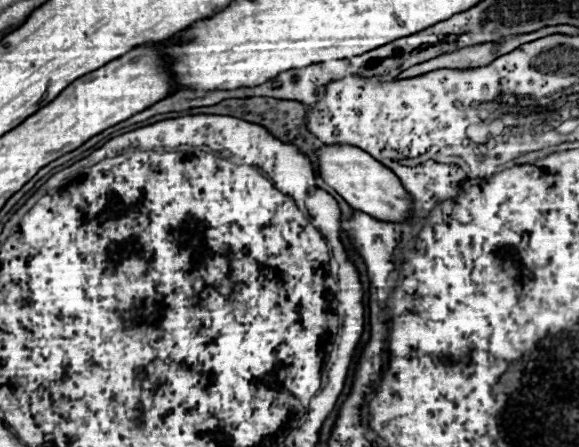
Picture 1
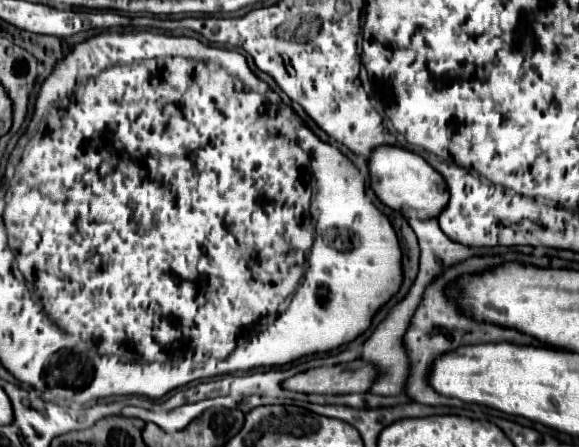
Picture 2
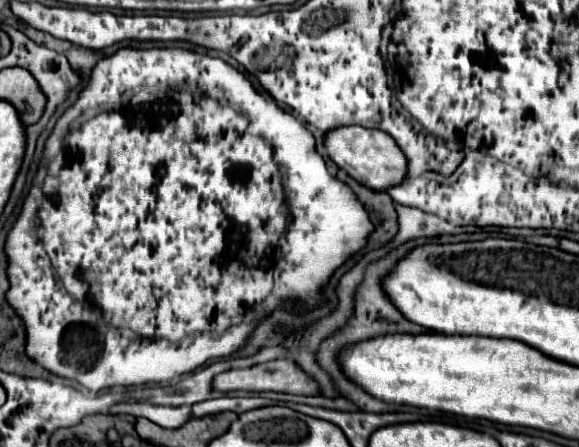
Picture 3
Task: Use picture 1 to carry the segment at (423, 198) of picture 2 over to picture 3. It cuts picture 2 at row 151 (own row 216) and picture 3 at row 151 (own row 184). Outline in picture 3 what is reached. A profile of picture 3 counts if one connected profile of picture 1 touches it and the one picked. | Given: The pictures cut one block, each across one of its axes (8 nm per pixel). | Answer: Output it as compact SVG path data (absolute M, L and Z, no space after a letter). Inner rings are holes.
M346 126L338 128L326 134L326 146L330 158L346 170L348 176L354 180L360 180L360 184L368 184L368 188L376 188L378 192L394 188L396 184L402 184L408 174L408 160L404 152L398 148L392 136L388 136L382 130L368 130L362 126Z

